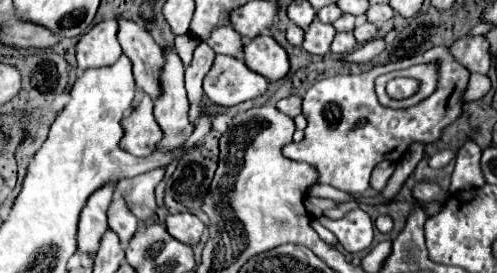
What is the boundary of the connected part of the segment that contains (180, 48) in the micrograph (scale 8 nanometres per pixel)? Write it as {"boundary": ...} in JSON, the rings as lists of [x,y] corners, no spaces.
{"boundary":[[[187,33],[177,37],[182,38],[175,38],[175,50],[181,58],[183,64],[185,66],[188,66],[188,47],[190,43],[196,43],[195,36],[191,35],[190,33]]]}

